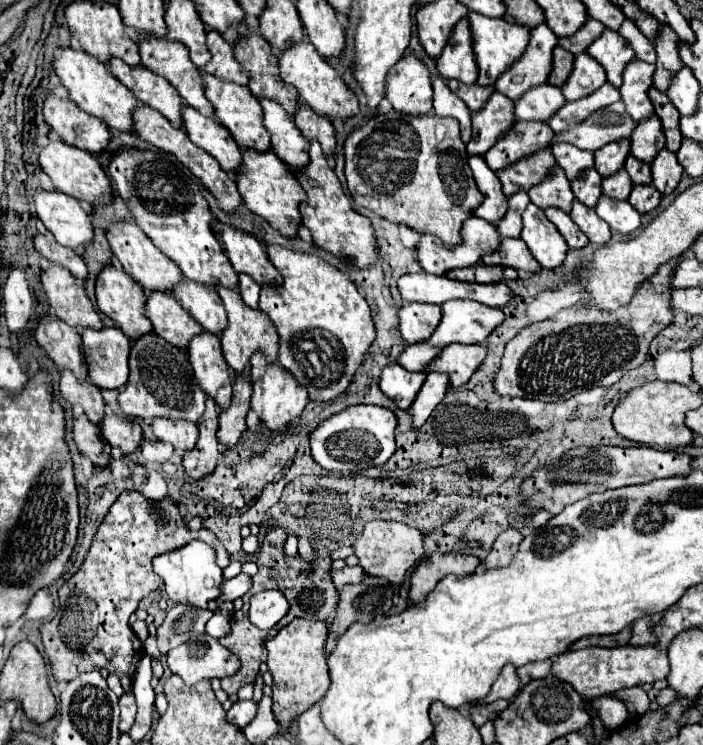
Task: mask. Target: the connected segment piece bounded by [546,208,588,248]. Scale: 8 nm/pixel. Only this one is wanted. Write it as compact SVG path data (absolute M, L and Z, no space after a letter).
M548 208L546 216L558 228L558 232L564 236L568 248L584 248L588 244L586 236L582 236L582 232L578 230L578 226L572 222L572 218L566 212L562 212L558 208Z

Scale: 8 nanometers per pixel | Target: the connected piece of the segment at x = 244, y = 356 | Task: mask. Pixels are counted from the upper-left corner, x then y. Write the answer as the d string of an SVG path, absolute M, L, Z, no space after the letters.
M218 288L218 294L220 294L220 298L222 298L224 306L226 306L226 312L228 312L228 326L222 332L220 342L222 342L224 358L230 364L230 368L236 374L244 372L248 368L248 364L250 364L252 354L256 354L256 352L262 352L266 356L266 362L274 364L276 356L278 356L278 334L276 334L276 328L270 322L270 318L264 312L252 310L250 306L246 306L244 300L240 298L240 294L236 294L236 292L230 292L226 288Z

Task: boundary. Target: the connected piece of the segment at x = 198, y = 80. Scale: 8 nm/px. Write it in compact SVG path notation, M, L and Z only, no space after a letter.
M150 38L150 40L138 42L138 46L140 46L140 56L142 56L142 66L146 66L154 74L160 74L162 78L166 78L180 92L180 96L186 100L188 106L196 108L200 114L204 114L208 118L214 116L214 106L204 94L202 74L200 74L198 66L190 60L188 48L182 42L170 42L166 38Z

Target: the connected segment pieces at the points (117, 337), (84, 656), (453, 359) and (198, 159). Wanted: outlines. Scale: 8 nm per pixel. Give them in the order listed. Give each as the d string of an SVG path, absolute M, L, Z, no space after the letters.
M120 328L82 330L88 378L98 388L122 388L128 380L130 340Z
M122 492L100 524L92 548L80 570L58 590L60 600L70 600L64 614L42 624L44 652L52 664L52 674L58 682L70 682L78 674L106 668L122 682L124 692L132 692L132 678L142 656L142 642L132 632L128 618L138 608L138 602L162 586L162 580L152 572L152 558L176 550L190 540L202 540L216 550L216 564L226 568L230 558L220 540L206 528L188 532L186 522L178 514L178 506L164 502L148 502L140 492Z
M450 344L442 354L430 364L426 372L446 372L450 376L450 384L454 388L464 386L470 376L480 368L480 364L486 358L486 346L484 344L472 344L472 346L462 346L462 344Z
M140 104L140 106L134 110L134 128L136 128L136 134L138 134L142 140L150 142L152 146L156 146L156 148L160 148L160 150L164 150L164 152L168 152L168 154L174 154L182 166L186 166L198 180L202 180L202 184L214 194L214 198L218 200L218 204L220 204L220 208L222 208L224 212L234 214L234 212L238 210L238 206L242 204L242 196L240 196L240 192L238 192L238 188L236 188L234 178L232 178L230 174L226 174L226 172L220 168L220 164L218 164L210 154L202 152L202 148L198 148L196 144L192 144L184 130L174 128L160 112L154 112L152 108L146 108L144 104Z

